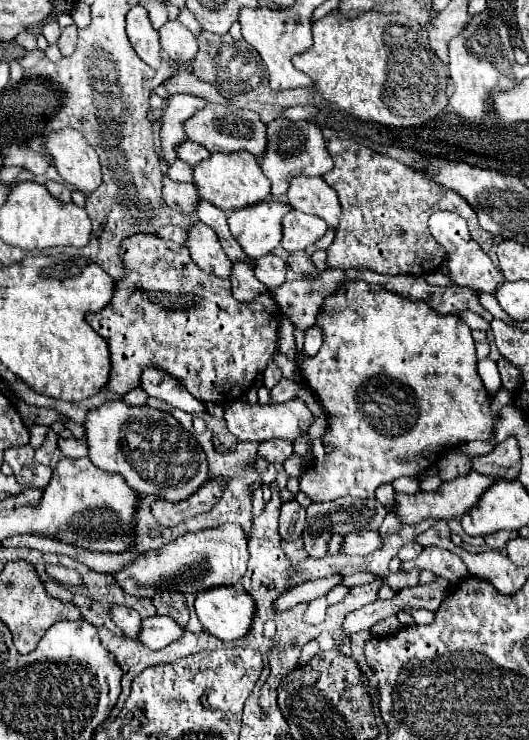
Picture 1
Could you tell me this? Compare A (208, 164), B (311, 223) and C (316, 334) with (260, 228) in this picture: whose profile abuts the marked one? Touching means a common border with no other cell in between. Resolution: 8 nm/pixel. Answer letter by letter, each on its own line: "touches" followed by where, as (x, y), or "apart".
A: touches (245, 207)
B: touches (282, 226)
C: apart

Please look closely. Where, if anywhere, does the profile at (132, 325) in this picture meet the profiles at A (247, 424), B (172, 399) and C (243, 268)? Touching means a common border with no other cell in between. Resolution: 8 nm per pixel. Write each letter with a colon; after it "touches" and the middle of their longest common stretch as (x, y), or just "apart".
A: touches (232, 400)
B: touches (173, 378)
C: touches (240, 300)

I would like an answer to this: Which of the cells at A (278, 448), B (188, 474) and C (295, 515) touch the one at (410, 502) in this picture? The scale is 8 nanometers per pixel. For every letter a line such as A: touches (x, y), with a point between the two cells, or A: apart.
A: apart
B: apart
C: apart

